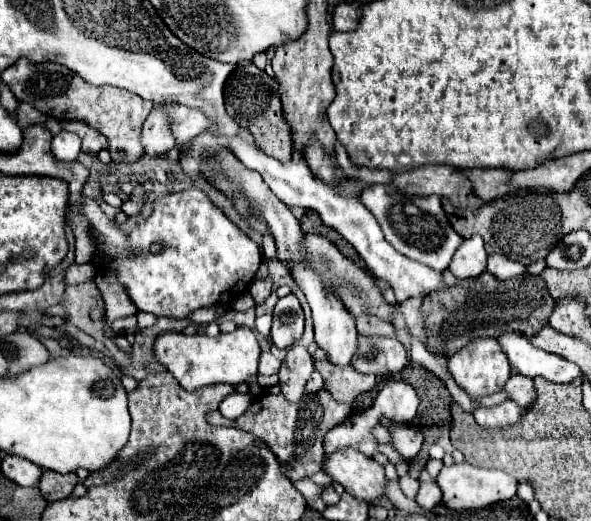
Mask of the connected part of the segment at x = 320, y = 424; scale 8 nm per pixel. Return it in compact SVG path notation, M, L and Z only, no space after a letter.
M322 390L318 394L304 394L302 402L296 404L288 404L280 394L276 396L266 394L262 398L256 398L248 406L248 410L236 420L228 420L218 410L214 410L208 414L208 422L212 426L234 426L250 432L254 438L262 440L274 452L286 478L290 482L298 482L322 470L324 436L328 430L338 426L338 422L344 422L348 416L350 416L350 406L336 402L330 392Z

